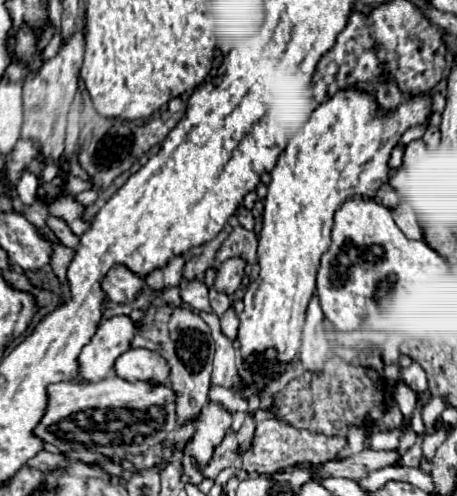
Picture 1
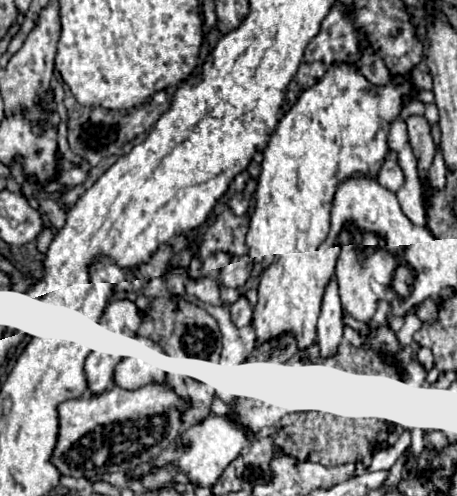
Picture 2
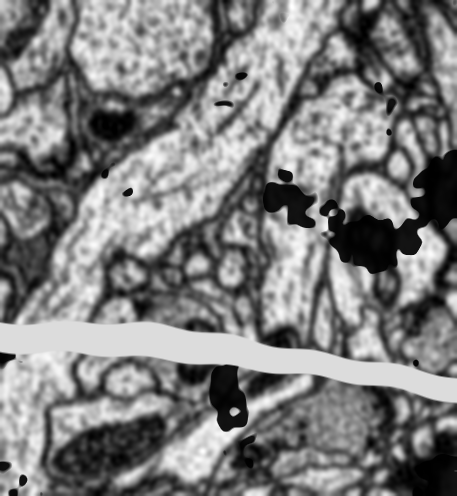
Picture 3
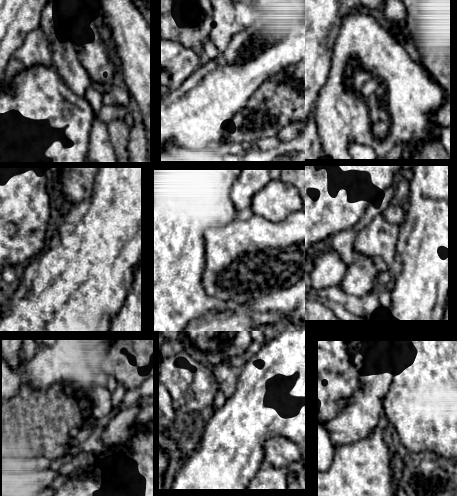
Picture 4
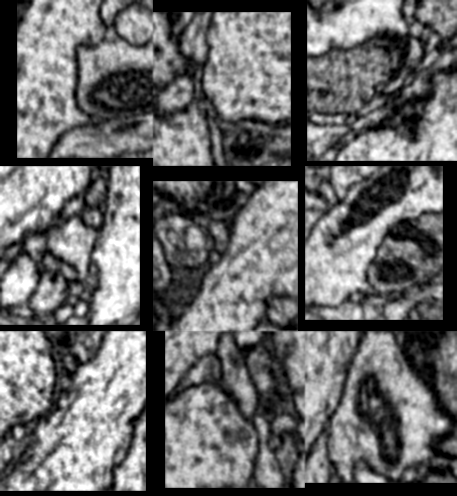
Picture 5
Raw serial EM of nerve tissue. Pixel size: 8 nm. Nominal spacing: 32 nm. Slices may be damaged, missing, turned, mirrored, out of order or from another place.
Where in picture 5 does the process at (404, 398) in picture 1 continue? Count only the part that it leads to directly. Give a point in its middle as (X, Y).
(414, 46)

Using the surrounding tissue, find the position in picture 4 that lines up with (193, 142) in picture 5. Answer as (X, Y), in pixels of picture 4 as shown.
(376, 467)

